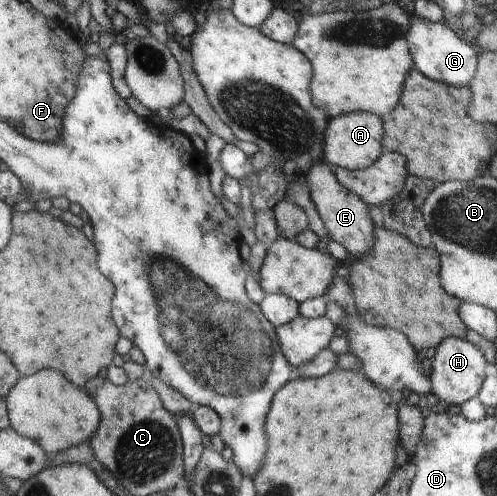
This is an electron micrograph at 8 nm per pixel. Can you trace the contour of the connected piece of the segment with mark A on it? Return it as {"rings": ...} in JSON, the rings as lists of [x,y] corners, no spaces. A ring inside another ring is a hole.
{"rings":[[[356,112],[331,117],[324,132],[323,160],[332,168],[363,170],[380,157],[383,152],[381,140],[383,140],[383,122],[375,114]]]}

